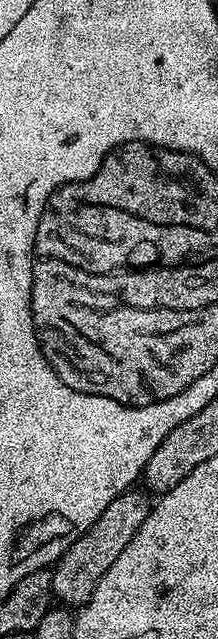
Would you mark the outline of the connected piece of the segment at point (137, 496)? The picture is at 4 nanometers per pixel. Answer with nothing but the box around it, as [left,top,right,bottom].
[51,490,150,606]

